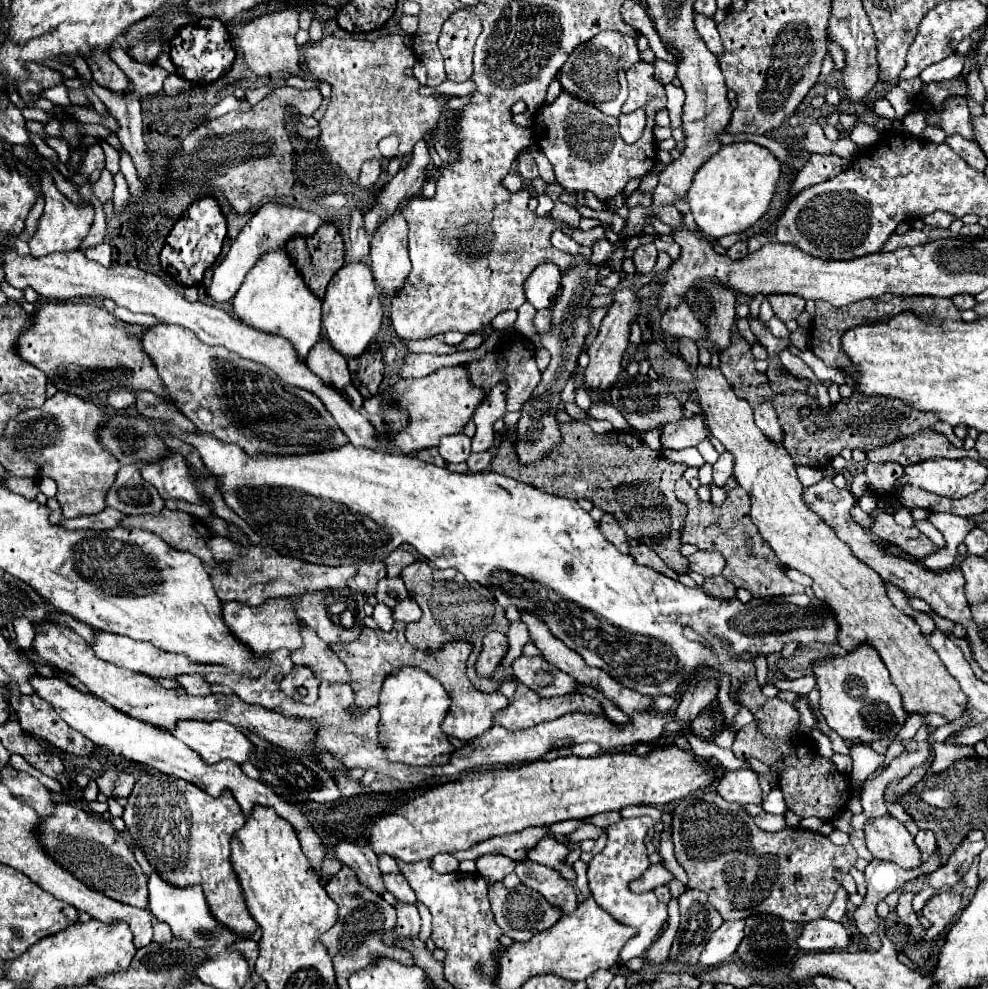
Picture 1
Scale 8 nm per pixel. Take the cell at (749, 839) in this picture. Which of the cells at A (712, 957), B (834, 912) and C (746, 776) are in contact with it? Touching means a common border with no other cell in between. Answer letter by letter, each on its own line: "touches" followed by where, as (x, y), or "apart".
A: touches (734, 919)
B: touches (831, 902)
C: touches (727, 800)

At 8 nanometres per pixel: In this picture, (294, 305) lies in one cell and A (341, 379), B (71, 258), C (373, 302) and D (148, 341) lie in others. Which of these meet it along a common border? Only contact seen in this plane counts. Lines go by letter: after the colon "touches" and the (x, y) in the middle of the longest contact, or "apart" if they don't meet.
A: touches (311, 349)
B: touches (268, 333)
C: touches (320, 319)
D: apart

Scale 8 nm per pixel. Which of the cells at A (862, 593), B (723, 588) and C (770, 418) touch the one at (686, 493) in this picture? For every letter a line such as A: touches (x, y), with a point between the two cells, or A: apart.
A: touches (757, 527)
B: touches (732, 583)
C: apart

